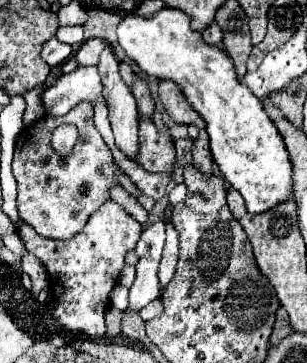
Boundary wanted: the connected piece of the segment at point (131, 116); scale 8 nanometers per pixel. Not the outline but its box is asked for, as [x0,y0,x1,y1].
[98,47,138,159]

